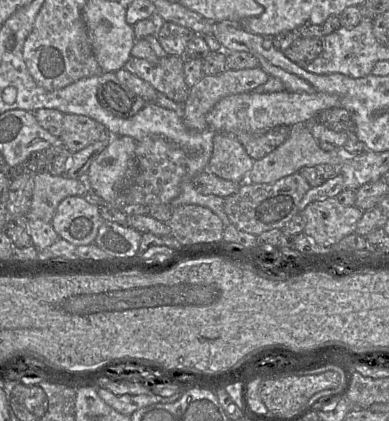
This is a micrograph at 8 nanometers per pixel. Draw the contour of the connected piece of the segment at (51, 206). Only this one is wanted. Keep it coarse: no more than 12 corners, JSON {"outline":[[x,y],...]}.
{"outline":[[34,176],[27,215],[52,223],[68,196],[89,196],[84,179]]}

